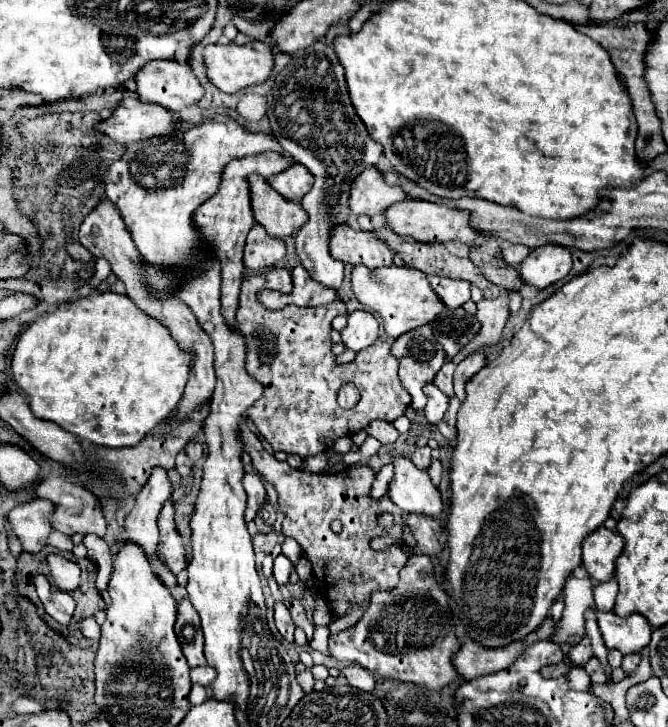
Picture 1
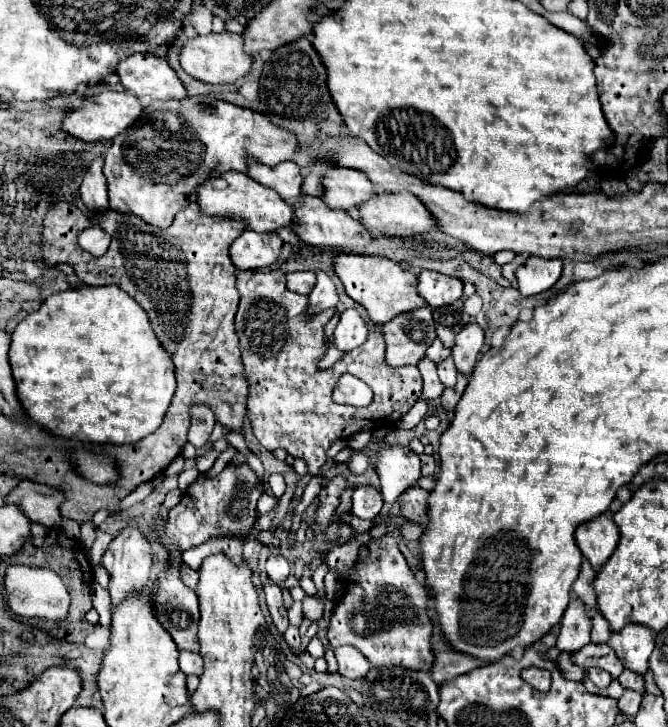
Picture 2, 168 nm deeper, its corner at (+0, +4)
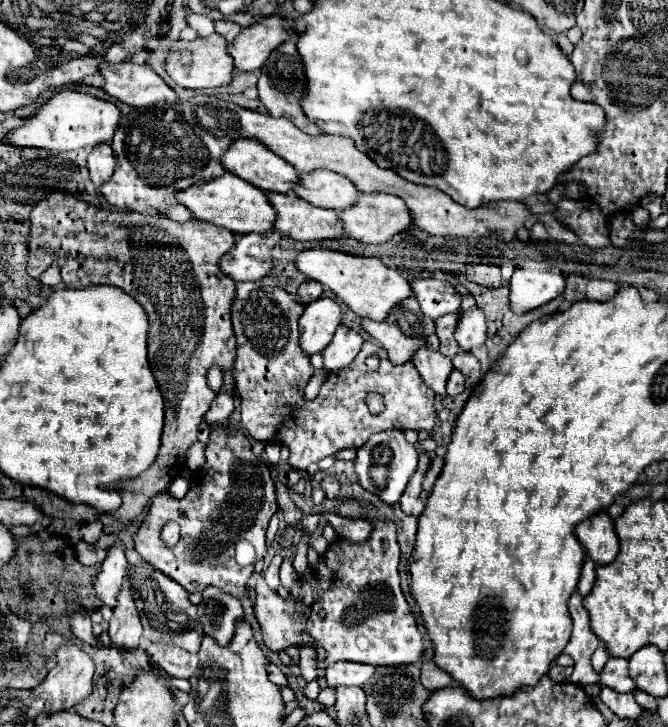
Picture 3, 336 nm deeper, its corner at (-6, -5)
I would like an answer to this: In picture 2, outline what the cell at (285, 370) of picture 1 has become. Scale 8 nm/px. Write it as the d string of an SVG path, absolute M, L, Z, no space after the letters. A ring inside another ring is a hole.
M239 271L237 273L237 291L239 291L239 309L235 315L235 331L239 337L241 347L241 359L243 359L243 371L245 379L249 379L249 399L247 399L247 417L251 421L253 435L259 439L259 443L265 449L277 449L283 447L291 457L303 459L307 463L309 475L317 475L319 469L325 465L327 449L337 439L347 441L351 435L359 431L375 431L381 427L389 427L397 423L419 399L421 399L421 373L417 367L391 367L385 361L385 339L381 331L371 331L367 341L345 353L343 359L339 359L331 369L319 371L317 361L325 353L323 345L323 327L337 313L337 309L323 311L315 315L313 319L305 319L305 307L307 297L291 293L285 287L285 273L281 271ZM351 373L359 379L363 379L375 393L375 399L369 407L351 407L351 405L337 405L331 399L331 393L339 381L341 375Z

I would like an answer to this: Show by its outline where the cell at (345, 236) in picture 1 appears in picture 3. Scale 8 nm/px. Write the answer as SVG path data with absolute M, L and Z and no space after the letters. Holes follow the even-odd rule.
M269 194L269 200L277 212L275 230L297 242L315 244L343 236L343 220L335 210L317 208L299 196Z

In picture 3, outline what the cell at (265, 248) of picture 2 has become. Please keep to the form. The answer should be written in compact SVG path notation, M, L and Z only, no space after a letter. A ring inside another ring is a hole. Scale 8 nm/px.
M239 240L235 248L223 256L223 272L227 272L227 276L231 276L235 282L257 282L273 270L273 260L269 258L265 246L253 242L253 248L261 248L261 254L247 254L245 240Z

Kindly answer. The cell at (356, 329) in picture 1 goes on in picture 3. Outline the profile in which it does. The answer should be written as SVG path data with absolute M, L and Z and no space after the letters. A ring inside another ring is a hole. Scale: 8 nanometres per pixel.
M341 324L331 340L331 344L323 350L323 358L325 358L325 368L327 370L339 370L351 364L351 360L359 354L361 346L363 346L363 336L359 332L355 332L353 328Z

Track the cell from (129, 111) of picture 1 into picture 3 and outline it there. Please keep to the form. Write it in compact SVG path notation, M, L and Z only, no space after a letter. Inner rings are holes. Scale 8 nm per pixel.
M63 90L55 94L47 104L33 114L25 126L17 128L7 136L7 140L15 146L29 146L49 151L71 151L77 148L93 148L113 140L115 130L119 128L121 110L107 100L99 100L89 94Z

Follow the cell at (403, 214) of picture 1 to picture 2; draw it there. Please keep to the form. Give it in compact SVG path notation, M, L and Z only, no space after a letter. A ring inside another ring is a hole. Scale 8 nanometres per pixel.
M377 191L369 201L361 203L359 209L359 221L363 223L363 227L367 231L373 233L381 233L385 237L415 237L421 235L429 229L435 227L435 221L431 217L431 213L427 211L427 207L409 191L399 191L399 193L385 193L385 191Z

